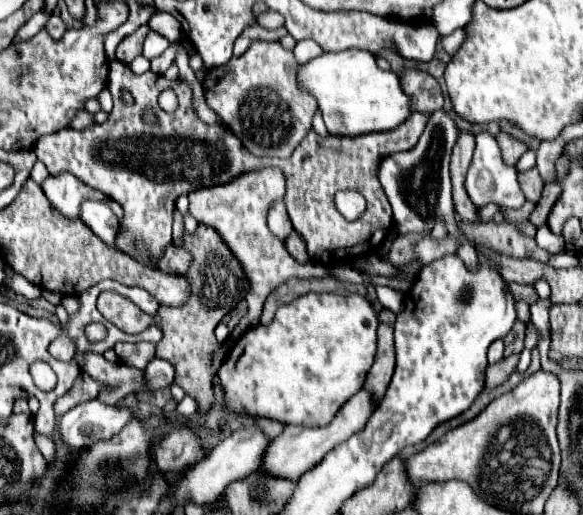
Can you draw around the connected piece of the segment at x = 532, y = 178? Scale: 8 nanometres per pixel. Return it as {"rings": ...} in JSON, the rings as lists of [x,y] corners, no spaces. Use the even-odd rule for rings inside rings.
{"rings":[[[520,173],[520,175],[518,175],[518,181],[520,181],[520,187],[522,187],[526,199],[532,201],[532,203],[538,203],[538,199],[540,199],[540,195],[542,195],[542,187],[544,187],[542,175],[540,175],[540,173],[538,173],[538,175]]]}

